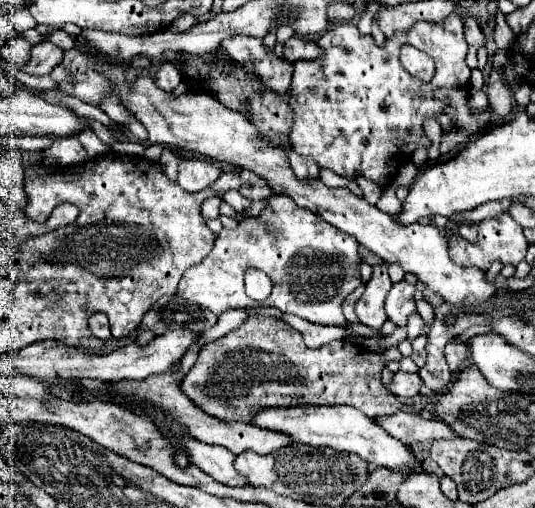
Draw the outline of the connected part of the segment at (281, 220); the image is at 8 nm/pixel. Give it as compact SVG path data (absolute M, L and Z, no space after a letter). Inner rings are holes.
M274 196L264 204L260 216L248 218L240 222L234 230L222 230L212 252L208 258L204 258L200 264L188 268L182 274L180 286L178 286L178 296L186 298L202 308L212 310L214 314L222 314L234 308L244 308L246 306L246 292L244 292L244 272L248 268L258 268L264 270L270 280L272 280L272 294L254 306L272 306L278 308L280 312L296 314L312 324L322 324L322 326L348 326L348 320L342 314L342 302L350 292L354 292L360 284L360 252L358 252L358 242L350 238L348 234L342 234L340 230L334 230L328 222L322 222L314 212L296 208L294 202L290 202L286 196Z

